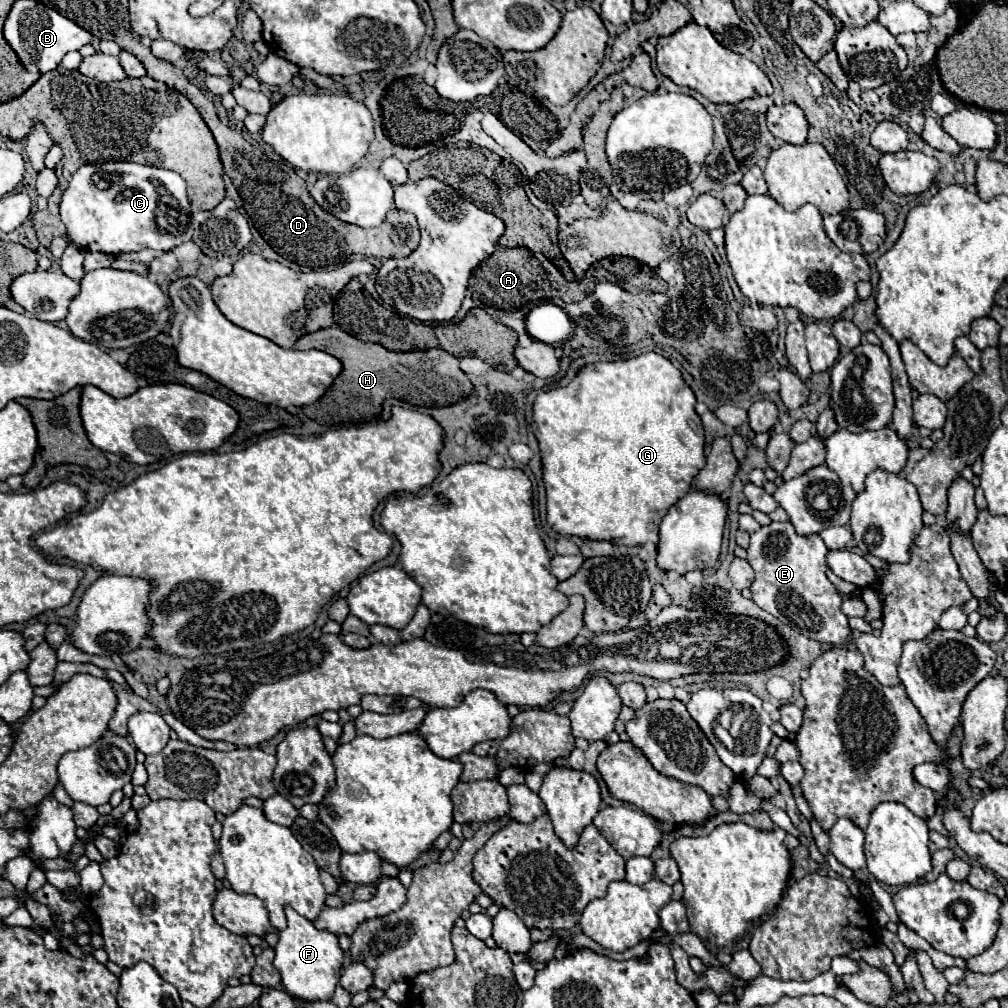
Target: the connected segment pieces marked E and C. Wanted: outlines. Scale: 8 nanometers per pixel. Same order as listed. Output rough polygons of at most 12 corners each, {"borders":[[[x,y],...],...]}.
{"borders":[[[790,522],[750,536],[752,600],[808,638],[852,630],[822,538]],[[82,166],[60,216],[78,248],[166,252],[192,238],[182,176]]]}

